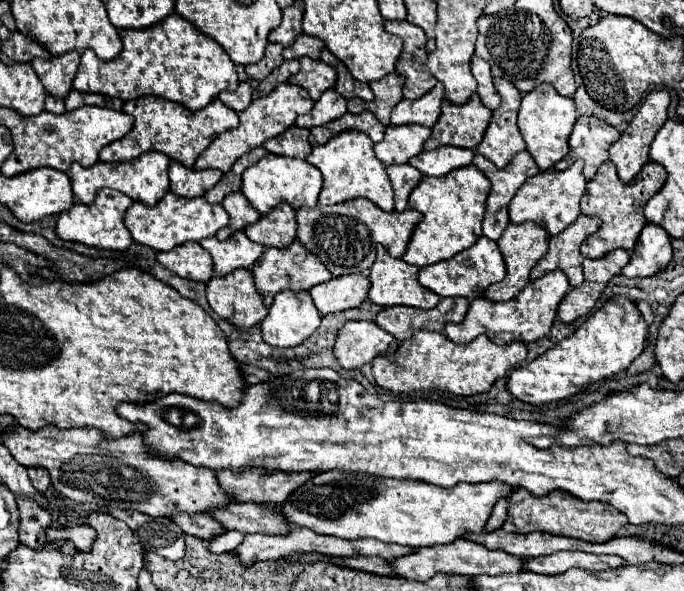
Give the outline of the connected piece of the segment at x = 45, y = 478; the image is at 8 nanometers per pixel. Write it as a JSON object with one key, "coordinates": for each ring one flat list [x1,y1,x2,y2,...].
{"coordinates":[[28,468,28,476,30,476,34,488,36,488,40,494,46,494,48,484,50,484,50,476,48,476,48,472,42,470,42,468]]}

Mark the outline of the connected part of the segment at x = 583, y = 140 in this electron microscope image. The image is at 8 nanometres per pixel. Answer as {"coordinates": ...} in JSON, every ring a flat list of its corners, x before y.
{"coordinates":[[582,116,576,120,570,134,570,152,554,166,556,170,566,170,578,158,584,160,584,178,592,180,600,164,608,160,608,146,620,138,614,126,604,124,596,116]]}

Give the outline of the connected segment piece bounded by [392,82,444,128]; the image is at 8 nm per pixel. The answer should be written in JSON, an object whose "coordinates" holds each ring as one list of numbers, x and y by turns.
{"coordinates":[[440,82,418,100,400,100,400,104,392,110,392,126,420,124,432,128,432,124,440,116,442,100,444,100,444,86]]}

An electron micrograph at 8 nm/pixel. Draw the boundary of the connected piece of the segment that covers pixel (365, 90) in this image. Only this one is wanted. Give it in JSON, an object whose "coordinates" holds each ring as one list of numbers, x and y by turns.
{"coordinates":[[324,48,324,50,322,50,320,60,336,68,336,72,338,72,338,80,336,80,334,90,336,90,338,94,342,94,346,100,350,100,350,98,358,96,358,98,362,98,362,100,370,102,370,100,374,98,374,96,372,96,370,86,368,86,368,84,364,84,364,82,354,80,354,76,348,72,348,68,346,68,346,66,344,66,344,64,342,64,342,62,340,62,340,60,338,60,338,58,328,50,328,48]]}

